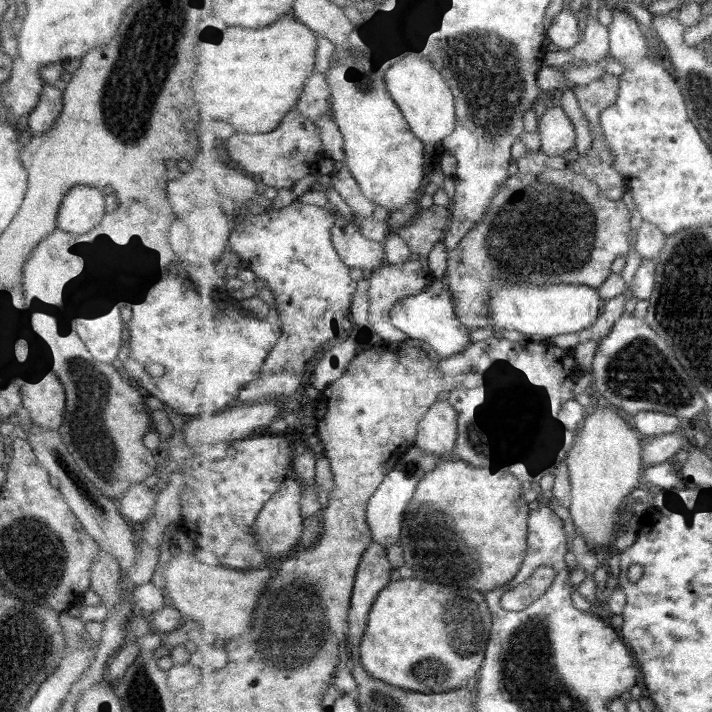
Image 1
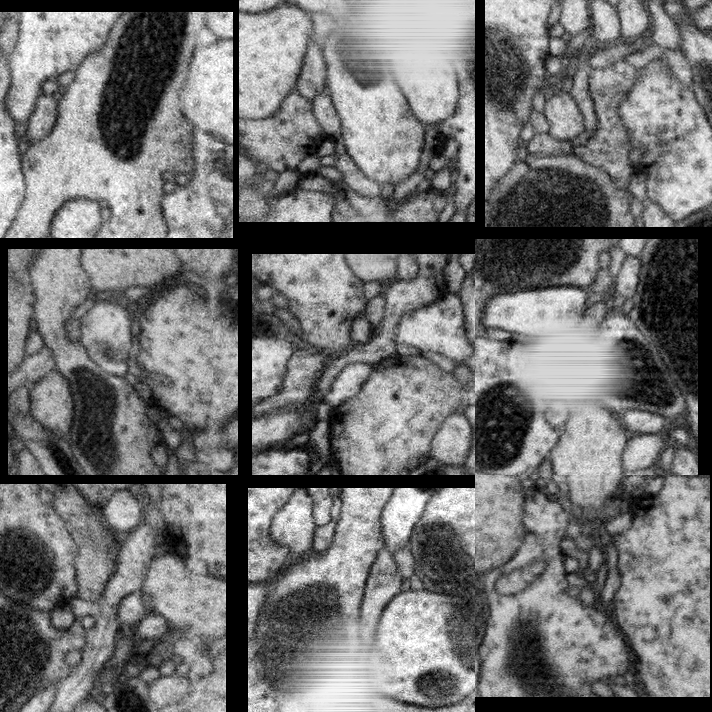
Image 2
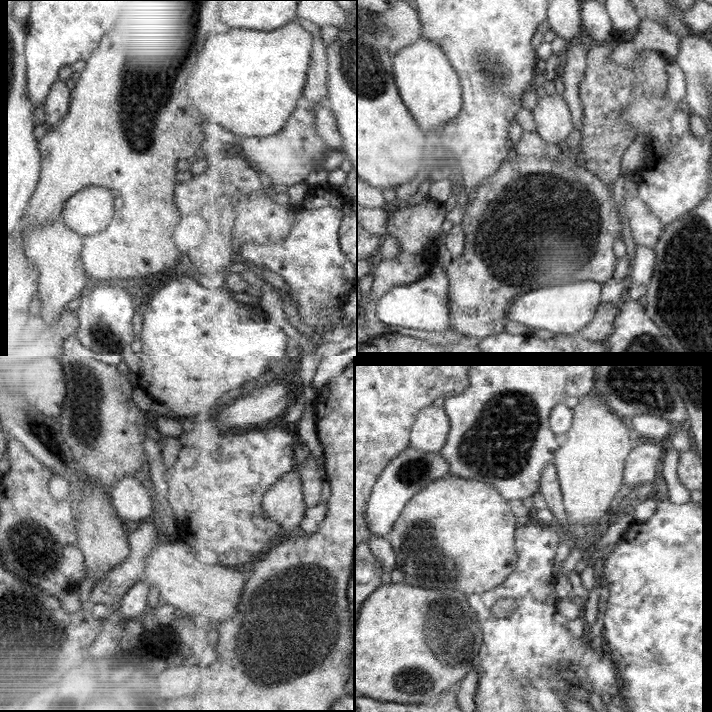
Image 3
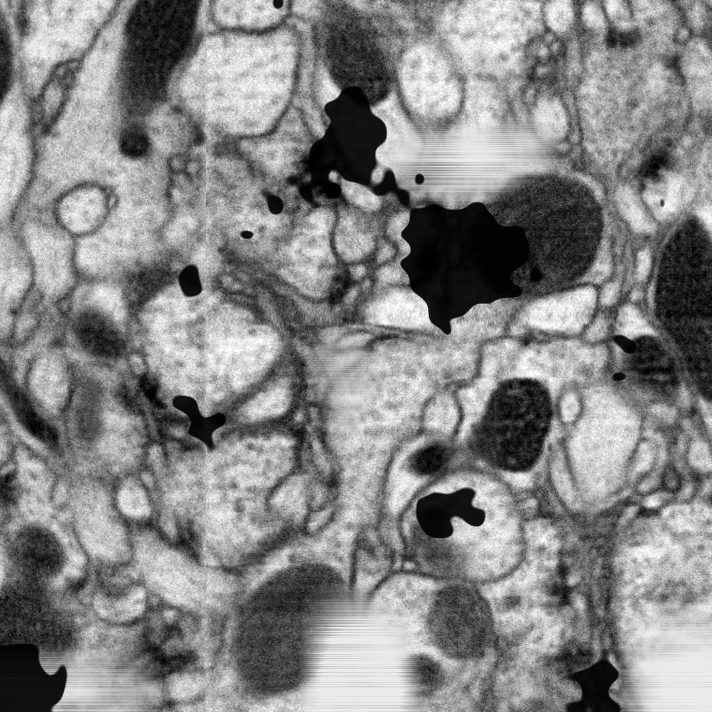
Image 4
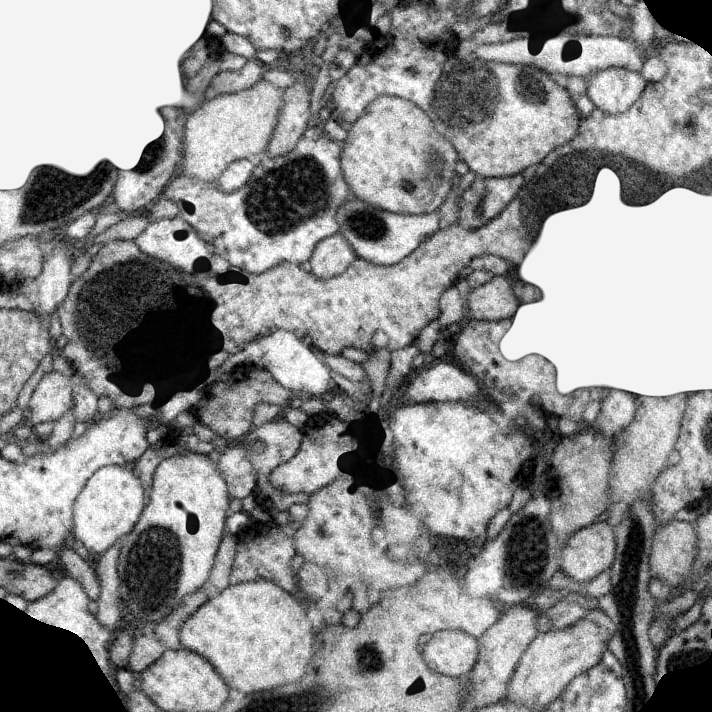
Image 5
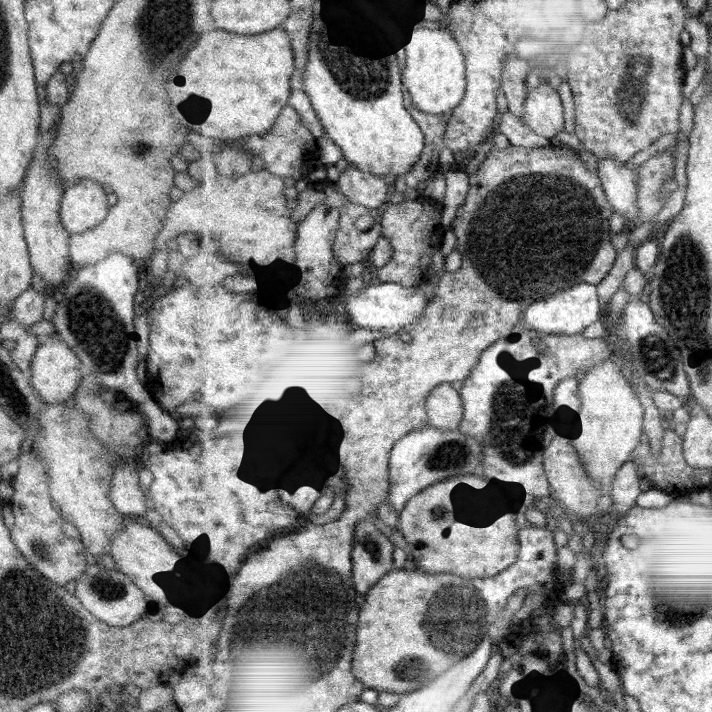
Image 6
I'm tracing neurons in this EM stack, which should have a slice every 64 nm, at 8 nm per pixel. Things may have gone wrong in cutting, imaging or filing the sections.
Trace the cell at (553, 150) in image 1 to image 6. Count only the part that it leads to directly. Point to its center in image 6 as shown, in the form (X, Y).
(545, 115)

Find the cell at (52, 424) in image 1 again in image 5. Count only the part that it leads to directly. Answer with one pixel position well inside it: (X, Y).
(587, 553)

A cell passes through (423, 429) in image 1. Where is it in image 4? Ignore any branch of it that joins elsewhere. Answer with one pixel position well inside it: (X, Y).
(442, 416)

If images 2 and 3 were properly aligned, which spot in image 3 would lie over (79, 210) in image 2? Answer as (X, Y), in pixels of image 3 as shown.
(91, 198)

